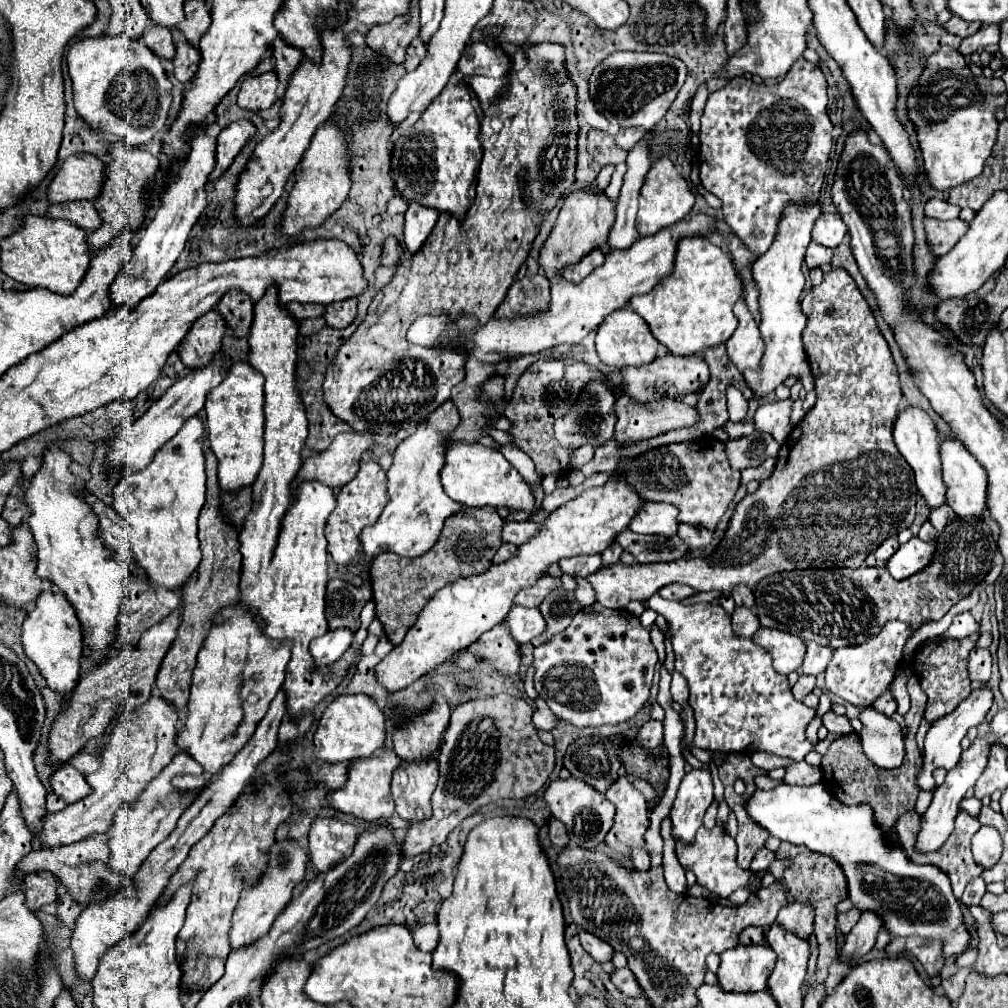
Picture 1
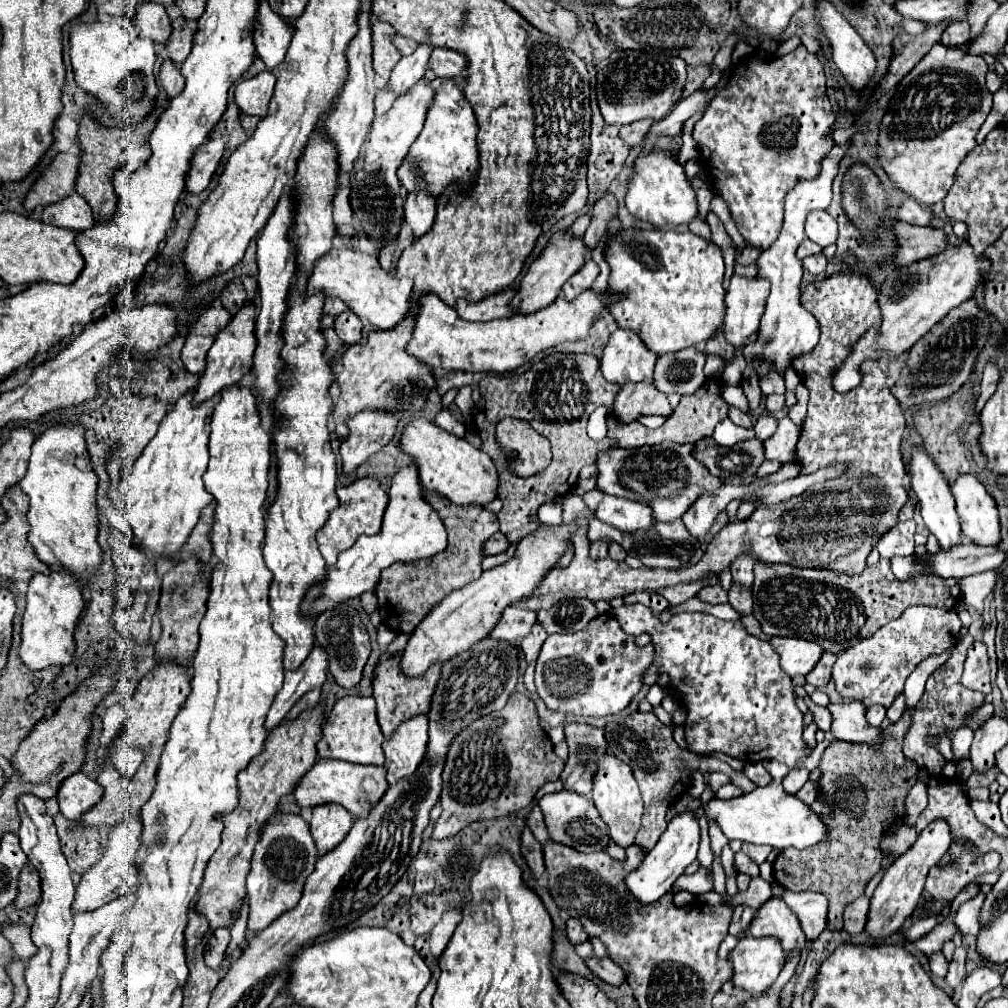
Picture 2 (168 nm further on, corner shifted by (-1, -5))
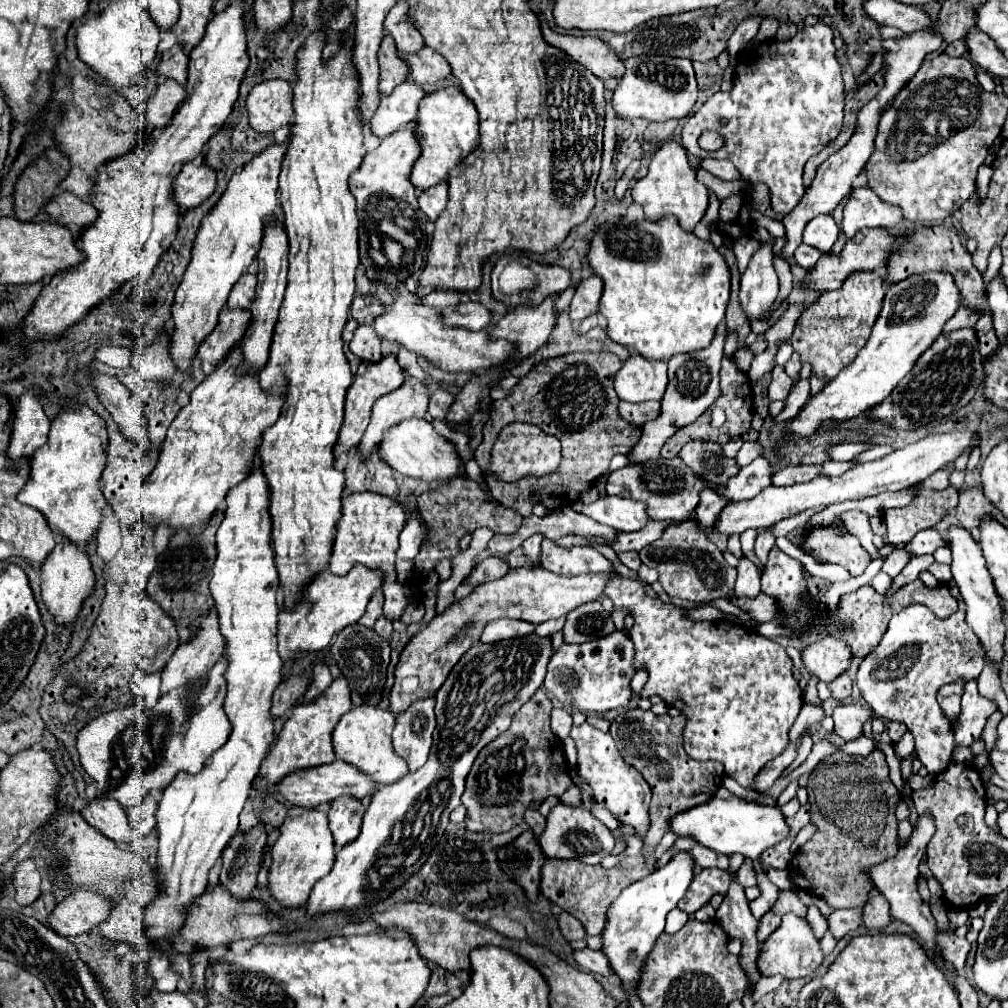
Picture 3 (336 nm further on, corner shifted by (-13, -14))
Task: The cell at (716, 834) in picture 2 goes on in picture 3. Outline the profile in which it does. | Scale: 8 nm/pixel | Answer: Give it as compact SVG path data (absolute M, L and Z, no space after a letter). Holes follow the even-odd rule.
M735 880L731 882L729 894L721 902L715 918L723 926L729 938L741 940L743 948L739 954L739 962L741 962L741 968L745 970L747 984L755 988L755 984L761 980L761 974L757 968L757 956L759 956L759 940L755 938L757 920L753 918L749 910L749 900L745 898L743 886L739 886Z

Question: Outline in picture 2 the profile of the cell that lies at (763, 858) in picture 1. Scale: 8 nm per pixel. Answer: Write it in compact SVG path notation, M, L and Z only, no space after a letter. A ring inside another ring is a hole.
M741 851L735 853L735 867L739 873L747 873L749 877L759 877L759 865L751 861L747 855L743 855Z

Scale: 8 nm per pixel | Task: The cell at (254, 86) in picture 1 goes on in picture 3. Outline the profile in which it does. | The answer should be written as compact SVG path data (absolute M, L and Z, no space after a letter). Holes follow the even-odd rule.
M267 80L253 86L247 96L249 124L257 132L275 132L293 120L291 86L285 80Z

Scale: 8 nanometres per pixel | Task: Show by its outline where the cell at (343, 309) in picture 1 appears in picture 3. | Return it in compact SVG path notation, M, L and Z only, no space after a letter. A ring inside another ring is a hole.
M361 324L355 330L353 340L349 342L349 350L359 356L363 362L379 362L381 360L381 338L373 330L373 326Z

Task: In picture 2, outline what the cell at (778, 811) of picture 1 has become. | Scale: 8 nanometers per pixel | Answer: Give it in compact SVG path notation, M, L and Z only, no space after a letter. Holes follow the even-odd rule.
M763 760L763 765L773 777L771 785L757 787L751 793L727 801L713 797L705 807L707 819L715 819L727 839L749 841L755 845L771 845L779 851L787 847L807 849L817 843L829 841L829 827L823 823L823 819L807 803L799 801L797 795L783 791L782 779L789 772L789 768L776 760Z

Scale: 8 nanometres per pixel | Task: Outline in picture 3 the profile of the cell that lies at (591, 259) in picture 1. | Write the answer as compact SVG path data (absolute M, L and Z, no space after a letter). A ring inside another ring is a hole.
M591 274L589 278L581 280L579 286L577 286L577 290L575 290L573 302L571 302L571 312L569 312L571 322L581 322L583 318L595 314L597 306L599 306L601 292L603 292L601 278L595 278Z

